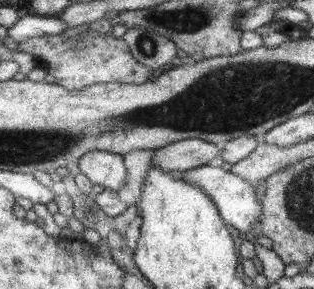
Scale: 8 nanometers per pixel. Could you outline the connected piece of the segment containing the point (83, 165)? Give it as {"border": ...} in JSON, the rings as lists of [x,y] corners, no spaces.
{"border":[[[87,151],[77,159],[78,169],[92,184],[113,192],[125,184],[122,156],[107,151]]]}

